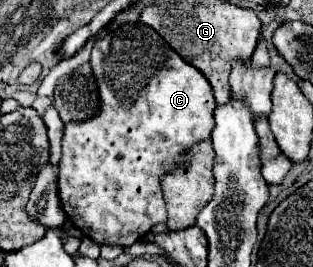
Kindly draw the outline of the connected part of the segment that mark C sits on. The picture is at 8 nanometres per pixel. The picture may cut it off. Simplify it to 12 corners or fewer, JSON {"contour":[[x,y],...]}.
{"contour":[[124,23],[90,65],[104,109],[66,123],[70,223],[130,247],[160,179],[210,139],[204,75]]}

